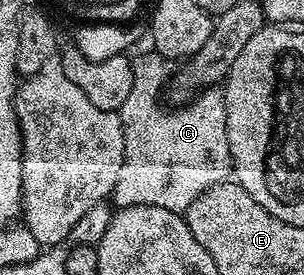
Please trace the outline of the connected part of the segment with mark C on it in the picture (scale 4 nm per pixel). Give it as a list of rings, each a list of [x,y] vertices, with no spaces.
[[[149,54],[150,56],[134,56],[132,63],[134,65],[134,77],[132,78],[132,91],[128,94],[128,98],[124,102],[124,106],[119,108],[118,117],[122,120],[122,129],[124,130],[124,162],[120,166],[120,178],[116,182],[112,193],[112,200],[115,200],[118,208],[127,208],[128,206],[136,206],[143,204],[144,206],[160,206],[164,210],[172,210],[173,212],[182,214],[188,206],[192,206],[192,202],[196,202],[196,198],[200,198],[200,194],[204,194],[204,190],[208,190],[212,186],[223,183],[231,175],[232,161],[230,158],[230,147],[228,146],[228,130],[226,129],[226,97],[221,91],[206,90],[201,94],[195,95],[191,104],[186,104],[183,108],[174,108],[169,112],[166,108],[158,105],[158,91],[167,84],[171,79],[171,65],[163,60],[157,54]]]

